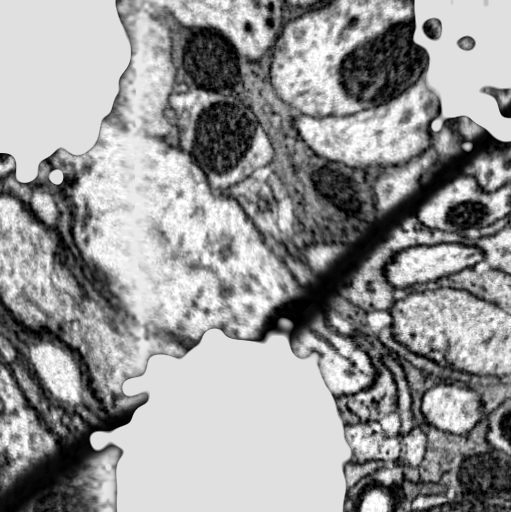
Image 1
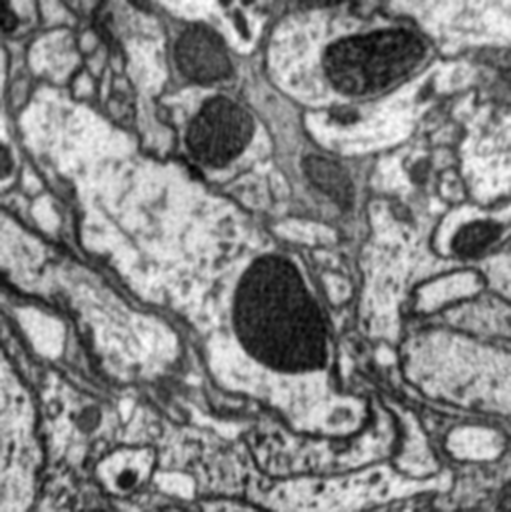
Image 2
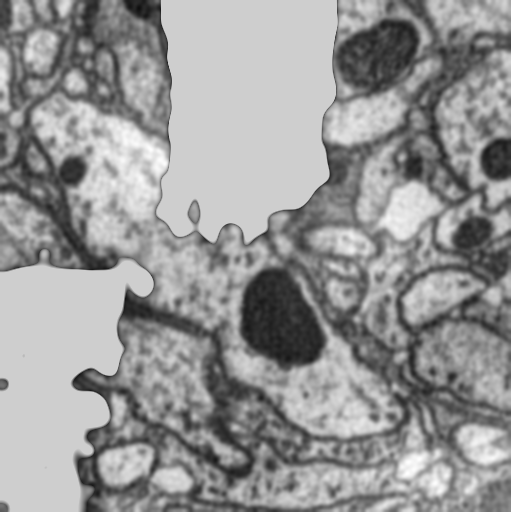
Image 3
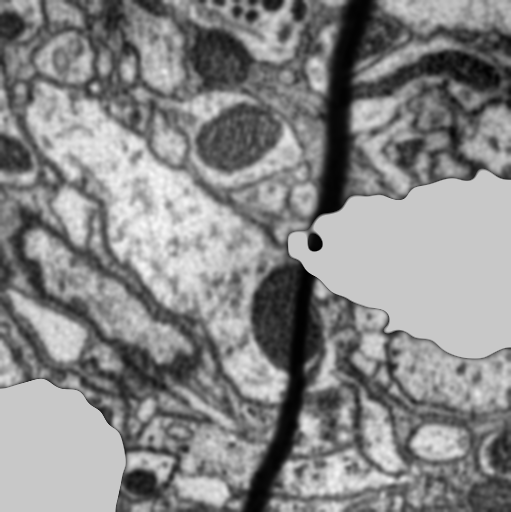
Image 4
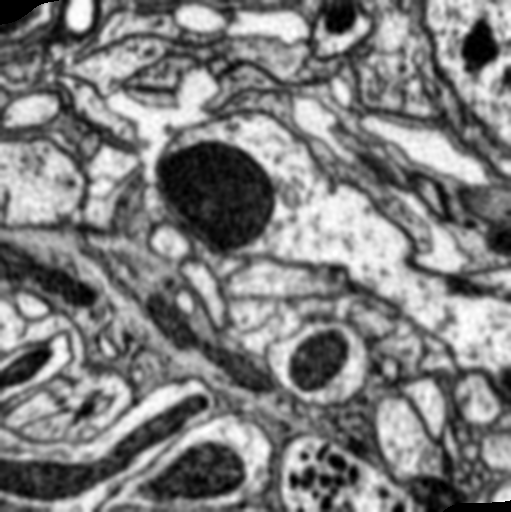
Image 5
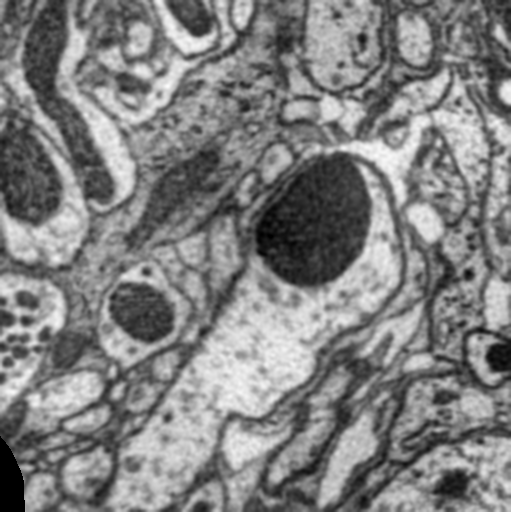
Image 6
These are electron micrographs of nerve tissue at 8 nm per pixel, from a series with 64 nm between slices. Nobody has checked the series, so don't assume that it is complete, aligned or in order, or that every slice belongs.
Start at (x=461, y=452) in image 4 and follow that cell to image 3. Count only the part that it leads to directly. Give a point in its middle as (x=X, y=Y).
(x=485, y=444)

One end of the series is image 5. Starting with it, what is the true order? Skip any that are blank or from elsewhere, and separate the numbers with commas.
5, 6, 4, 2, 1, 3

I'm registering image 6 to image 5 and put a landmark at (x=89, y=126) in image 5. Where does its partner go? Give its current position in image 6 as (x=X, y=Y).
(x=394, y=100)

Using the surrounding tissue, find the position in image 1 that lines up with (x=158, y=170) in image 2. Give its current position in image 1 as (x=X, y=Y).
(x=159, y=165)

